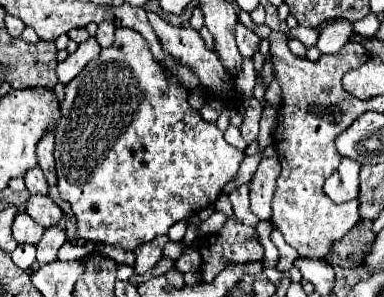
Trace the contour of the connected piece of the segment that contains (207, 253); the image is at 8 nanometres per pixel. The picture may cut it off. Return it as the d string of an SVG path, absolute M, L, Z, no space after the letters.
M219 195L219 201L215 203L215 209L225 213L227 221L221 227L221 231L217 231L213 235L207 235L199 241L199 253L201 253L201 259L203 259L203 265L201 265L203 281L213 281L215 275L219 275L225 269L225 265L229 265L229 263L245 263L245 261L263 259L263 245L259 241L259 235L257 235L255 227L243 225L235 219L235 213L233 213L233 207L231 207L231 201L229 201L227 195Z

